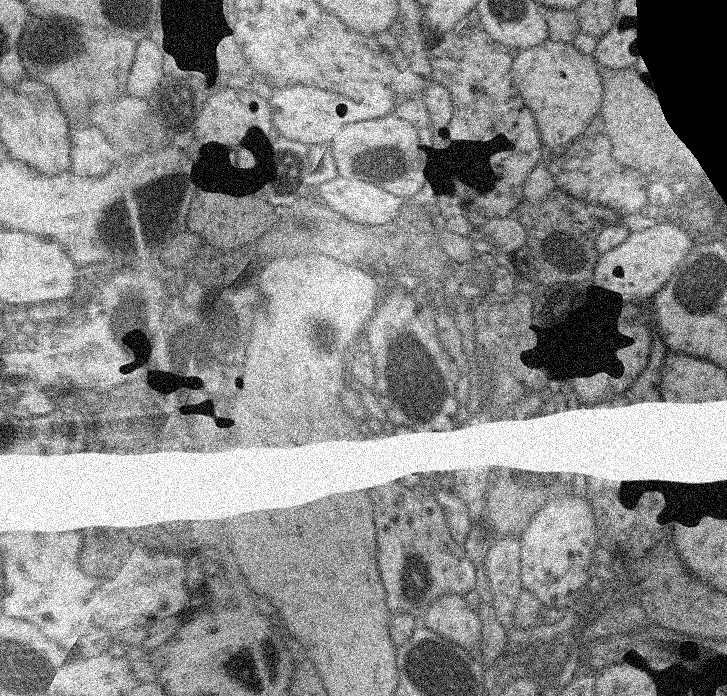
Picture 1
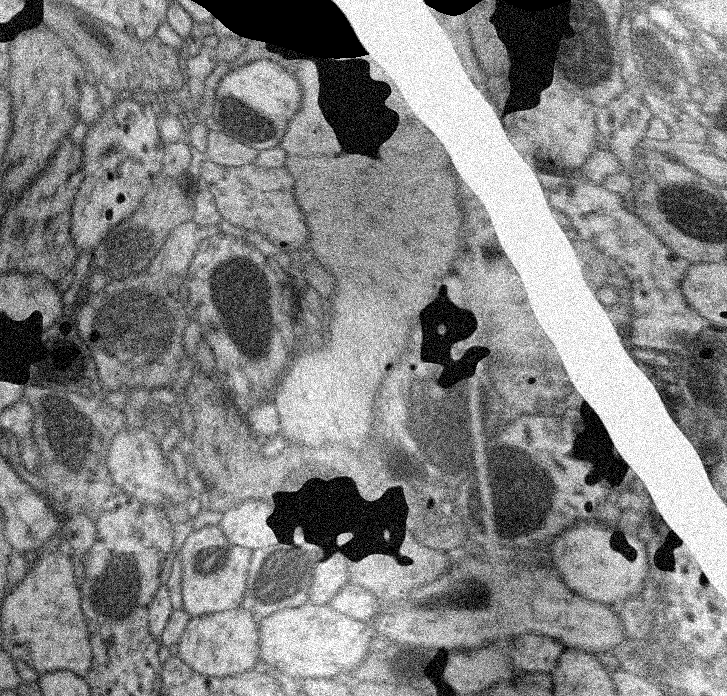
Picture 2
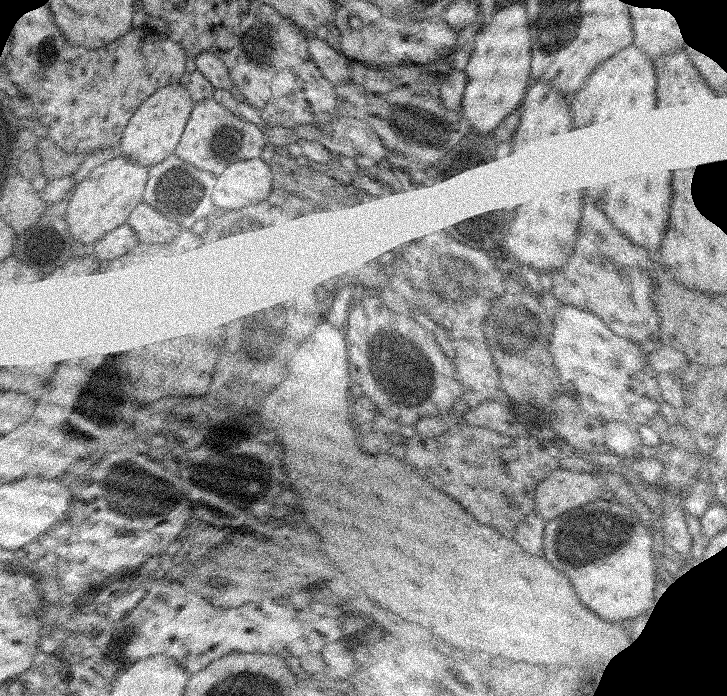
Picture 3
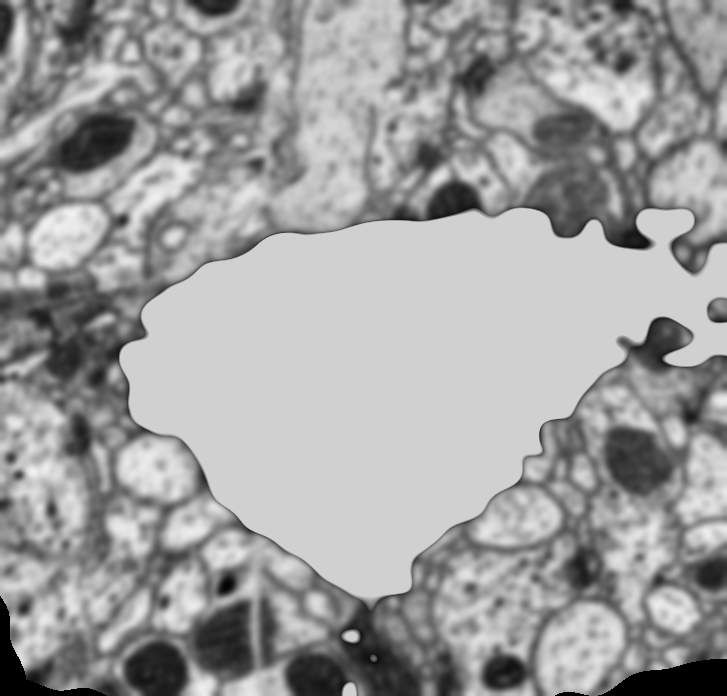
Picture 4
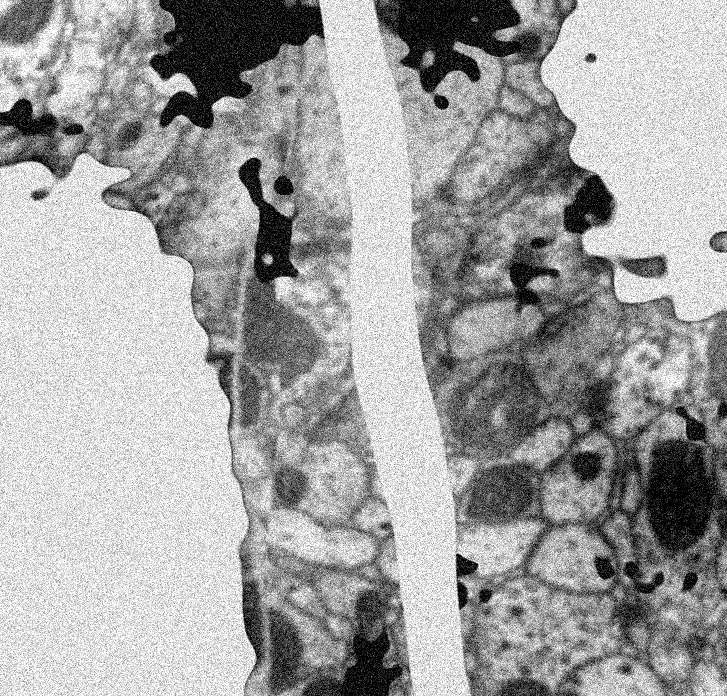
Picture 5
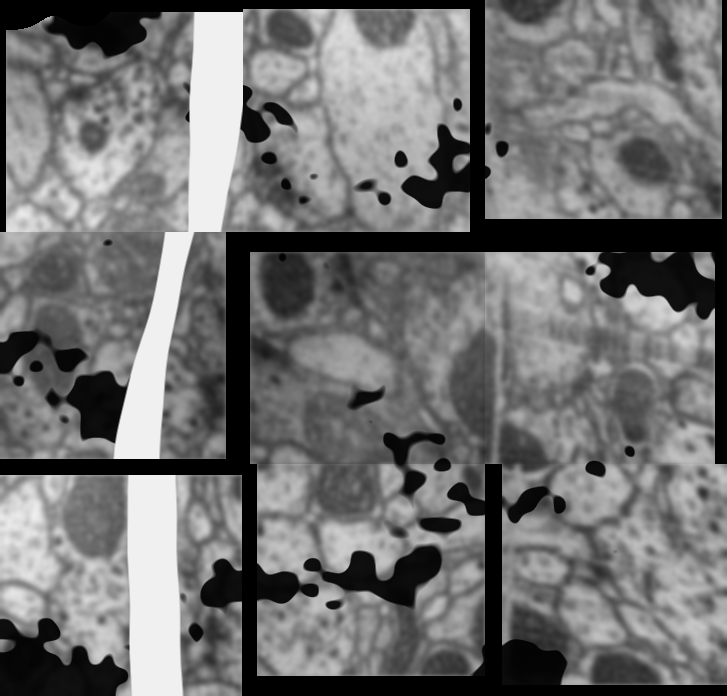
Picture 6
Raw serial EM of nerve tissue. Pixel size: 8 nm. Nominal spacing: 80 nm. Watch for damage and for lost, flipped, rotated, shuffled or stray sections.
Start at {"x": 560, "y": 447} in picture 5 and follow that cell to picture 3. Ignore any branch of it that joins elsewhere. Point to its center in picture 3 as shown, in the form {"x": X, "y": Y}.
{"x": 244, "y": 183}

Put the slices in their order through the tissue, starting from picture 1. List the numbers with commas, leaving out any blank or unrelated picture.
1, 3, 2, 4, 6, 5

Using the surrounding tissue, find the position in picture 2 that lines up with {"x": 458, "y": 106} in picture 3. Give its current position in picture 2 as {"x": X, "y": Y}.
{"x": 23, "y": 405}

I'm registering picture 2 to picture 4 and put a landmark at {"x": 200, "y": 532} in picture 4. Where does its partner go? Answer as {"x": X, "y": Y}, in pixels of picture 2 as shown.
{"x": 562, "y": 632}

